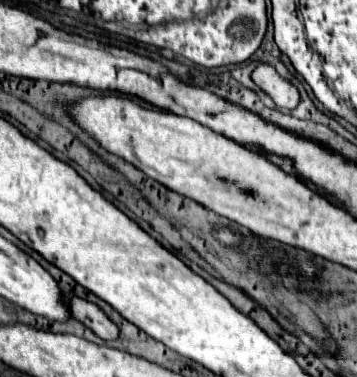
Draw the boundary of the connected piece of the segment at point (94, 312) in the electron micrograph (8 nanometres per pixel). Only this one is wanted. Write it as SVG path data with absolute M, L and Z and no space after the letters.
M68 295L68 303L70 303L70 311L72 311L74 319L78 319L88 329L92 329L100 339L114 341L114 337L120 335L120 329L94 303L88 303L74 295Z

